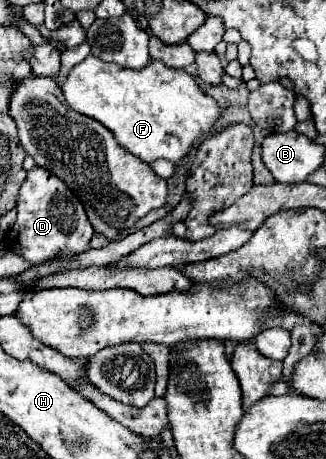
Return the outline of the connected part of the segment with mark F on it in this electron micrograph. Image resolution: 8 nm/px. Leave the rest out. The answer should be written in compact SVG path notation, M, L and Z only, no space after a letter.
M89 54L69 70L61 90L75 112L101 122L113 132L119 146L143 162L159 158L169 162L181 160L195 148L203 132L213 130L219 118L219 106L199 90L191 74L185 70L171 70L159 60L151 60L143 70L127 70Z

